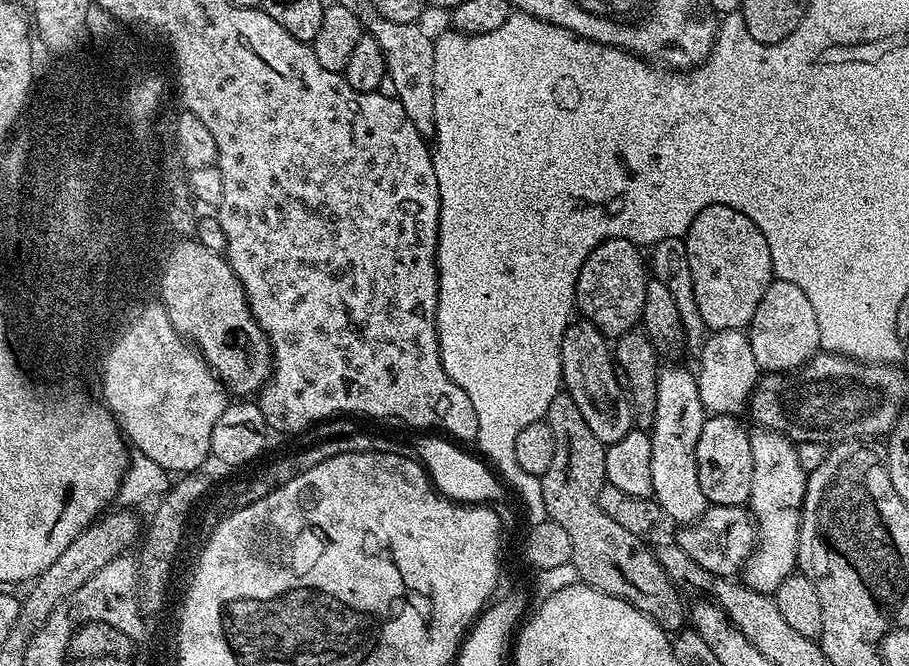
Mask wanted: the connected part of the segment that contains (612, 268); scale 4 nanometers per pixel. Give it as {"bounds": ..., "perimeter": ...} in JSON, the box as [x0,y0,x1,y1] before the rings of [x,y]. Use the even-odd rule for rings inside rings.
{"bounds":[576,238,650,338],"perimeter":[[[614,238],[599,244],[582,262],[582,270],[576,279],[576,308],[585,321],[593,324],[607,338],[619,338],[641,323],[650,276],[646,271],[645,257],[640,257],[640,252],[641,249],[628,240]]]}

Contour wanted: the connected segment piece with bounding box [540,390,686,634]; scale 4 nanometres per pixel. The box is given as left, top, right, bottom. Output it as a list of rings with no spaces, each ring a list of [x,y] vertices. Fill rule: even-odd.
[[[564,390],[554,398],[554,402],[550,402],[546,422],[550,430],[554,430],[554,459],[550,461],[550,470],[546,470],[546,474],[540,477],[542,498],[546,501],[548,519],[558,522],[558,526],[562,526],[570,538],[572,564],[577,568],[579,579],[594,590],[630,602],[630,606],[642,610],[642,614],[649,616],[664,632],[675,634],[681,631],[686,624],[686,604],[684,608],[681,589],[672,583],[666,570],[662,570],[655,551],[651,547],[648,549],[644,545],[645,541],[626,530],[626,526],[618,526],[618,522],[614,522],[614,518],[610,518],[602,506],[598,506],[598,494],[606,483],[605,444],[586,426],[577,403]]]

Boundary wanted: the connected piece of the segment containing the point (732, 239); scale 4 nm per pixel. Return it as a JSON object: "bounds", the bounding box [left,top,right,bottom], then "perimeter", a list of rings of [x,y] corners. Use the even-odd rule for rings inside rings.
{"bounds":[683,204,774,332],"perimeter":[[[711,204],[706,206],[706,210],[698,213],[694,222],[690,222],[690,230],[687,236],[683,237],[683,241],[693,274],[694,298],[706,328],[712,332],[735,328],[747,329],[754,318],[754,310],[758,310],[758,302],[762,302],[762,294],[766,294],[774,279],[770,246],[766,246],[766,238],[762,238],[762,230],[758,230],[758,226],[754,226],[754,222],[746,218],[746,214],[725,204]]]}

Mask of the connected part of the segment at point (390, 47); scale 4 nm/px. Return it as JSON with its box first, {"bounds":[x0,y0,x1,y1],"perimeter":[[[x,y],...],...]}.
{"bounds":[369,17,436,138],"perimeter":[[[375,17],[369,31],[382,48],[383,58],[386,59],[387,77],[395,85],[395,99],[402,102],[402,110],[414,122],[421,135],[432,138],[436,135],[434,122],[434,44],[435,41],[415,24],[398,24],[389,19]]]}

